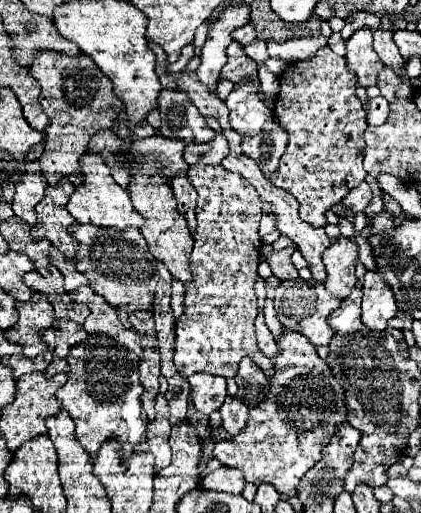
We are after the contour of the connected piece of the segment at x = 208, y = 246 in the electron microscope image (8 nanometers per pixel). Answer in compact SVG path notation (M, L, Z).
M220 164L190 166L188 178L198 192L198 204L196 204L198 228L196 228L194 250L192 250L192 258L190 258L192 282L186 286L186 294L184 294L184 314L176 320L174 366L178 368L178 372L184 378L188 378L196 372L234 378L238 372L238 362L245 356L249 356L266 377L272 378L274 365L268 357L260 353L254 325L255 318L258 316L254 282L256 282L256 270L260 264L260 248L262 248L262 242L258 236L258 224L262 218L260 198L258 198L256 190L240 174L228 172Z

